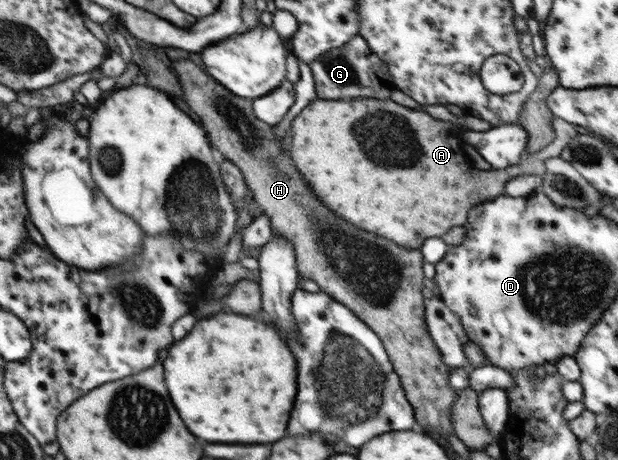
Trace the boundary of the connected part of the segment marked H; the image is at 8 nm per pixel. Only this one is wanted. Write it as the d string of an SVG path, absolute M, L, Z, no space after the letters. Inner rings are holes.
M190 60L176 61L174 68L179 78L184 100L194 114L198 114L211 146L219 150L225 160L234 163L244 175L258 213L266 214L270 220L272 235L288 239L293 244L296 256L296 268L304 279L314 280L321 291L329 294L334 300L347 306L360 320L372 330L384 345L390 362L399 376L407 401L413 406L415 422L418 429L448 442L453 430L452 407L458 392L449 385L450 370L441 360L441 352L428 334L425 321L425 305L422 288L425 264L424 256L419 249L400 248L382 236L364 232L346 224L334 212L330 212L302 180L300 172L294 168L290 155L281 149L281 141L275 137L273 125L262 122L252 110L252 99L236 96L204 69Z

